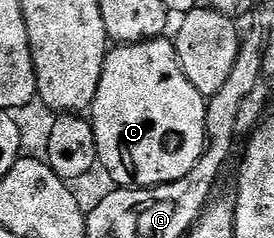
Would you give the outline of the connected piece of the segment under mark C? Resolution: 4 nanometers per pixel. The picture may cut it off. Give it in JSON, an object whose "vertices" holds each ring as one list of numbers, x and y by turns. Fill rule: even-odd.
{"vertices":[[171,39,144,40,140,44,122,44,109,51,102,66,98,94,90,109,90,119,96,139,96,159,99,167,108,171,113,185,122,188,153,188,159,184,178,182,194,170,194,162,202,158,206,134,206,97,194,90,190,78,180,65,176,45]]}

